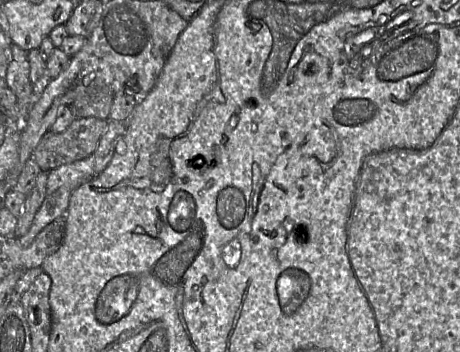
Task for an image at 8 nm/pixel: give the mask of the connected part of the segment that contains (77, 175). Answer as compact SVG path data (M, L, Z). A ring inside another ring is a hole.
M90 155L48 171L45 199L36 212L29 231L17 238L22 247L30 246L45 226L64 217L73 191L82 183L96 177L94 163L95 158Z

